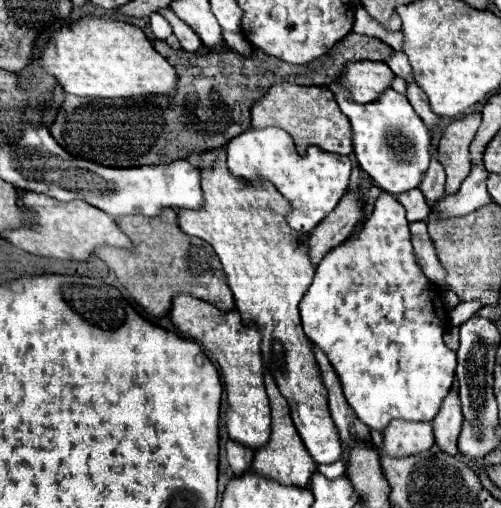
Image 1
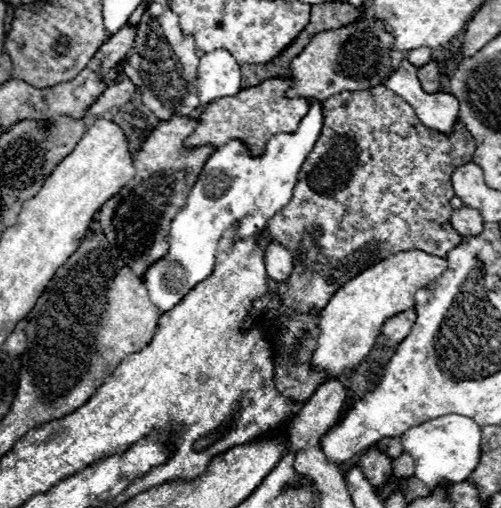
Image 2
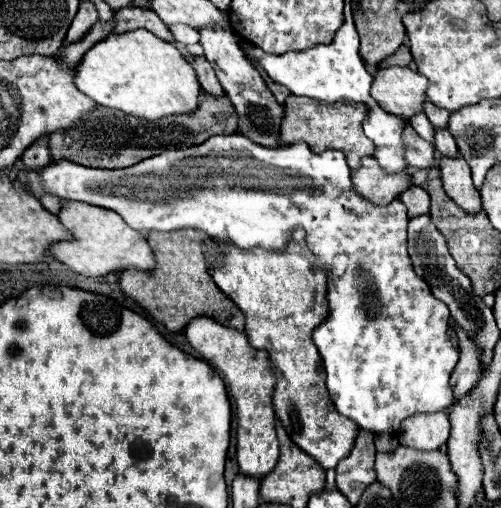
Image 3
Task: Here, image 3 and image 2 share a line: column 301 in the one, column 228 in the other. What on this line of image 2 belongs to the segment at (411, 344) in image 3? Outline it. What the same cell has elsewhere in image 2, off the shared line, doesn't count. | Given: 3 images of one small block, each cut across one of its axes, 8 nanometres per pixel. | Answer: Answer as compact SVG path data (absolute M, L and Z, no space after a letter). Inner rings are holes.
M312 100L312 106L297 130L292 134L280 133L280 136L272 138L262 156L252 156L246 144L240 140L232 140L230 144L224 144L212 152L192 192L188 194L186 208L172 220L168 254L144 272L142 280L148 288L152 304L166 312L174 308L198 282L212 274L216 248L226 228L237 223L234 239L248 238L254 232L260 232L266 222L278 210L282 210L286 202L290 202L302 166L296 164L296 158L300 158L300 162L306 160L322 134L322 126L322 102ZM274 142L278 142L276 148Z

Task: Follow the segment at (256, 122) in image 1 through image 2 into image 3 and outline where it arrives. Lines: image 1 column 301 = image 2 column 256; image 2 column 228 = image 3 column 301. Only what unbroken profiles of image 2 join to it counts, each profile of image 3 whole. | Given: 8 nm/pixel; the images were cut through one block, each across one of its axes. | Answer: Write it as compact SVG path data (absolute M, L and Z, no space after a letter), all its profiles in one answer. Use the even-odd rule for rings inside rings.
M290 94L284 102L284 118L280 128L280 142L306 142L312 152L326 152L326 150L340 150L346 154L348 166L358 168L360 160L364 156L370 156L374 152L372 140L368 140L362 132L364 122L364 104L356 104L350 100L342 102L320 102L306 96L294 96Z

